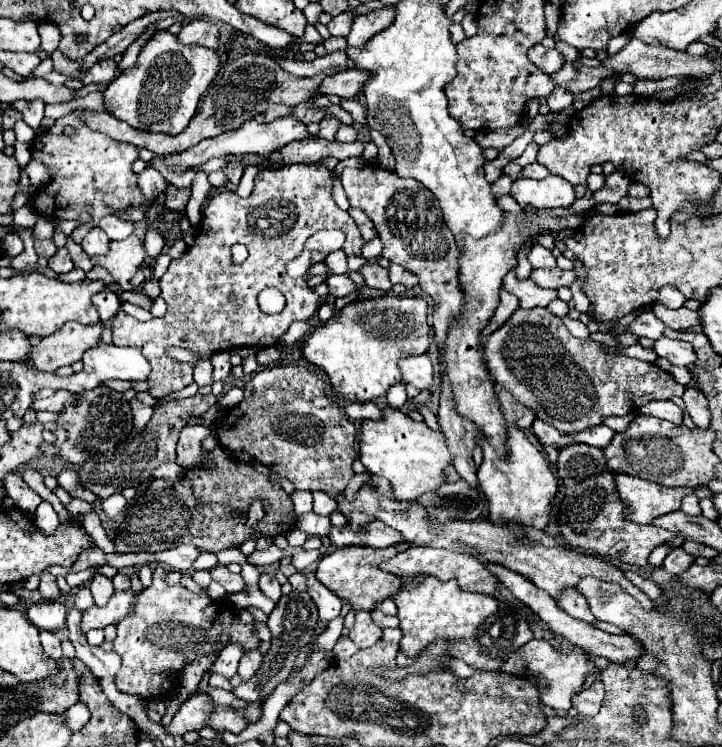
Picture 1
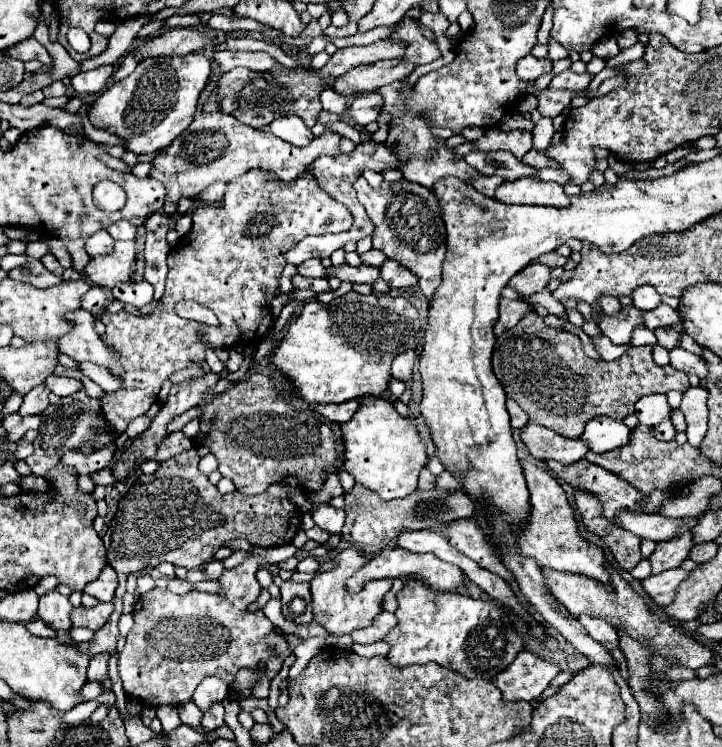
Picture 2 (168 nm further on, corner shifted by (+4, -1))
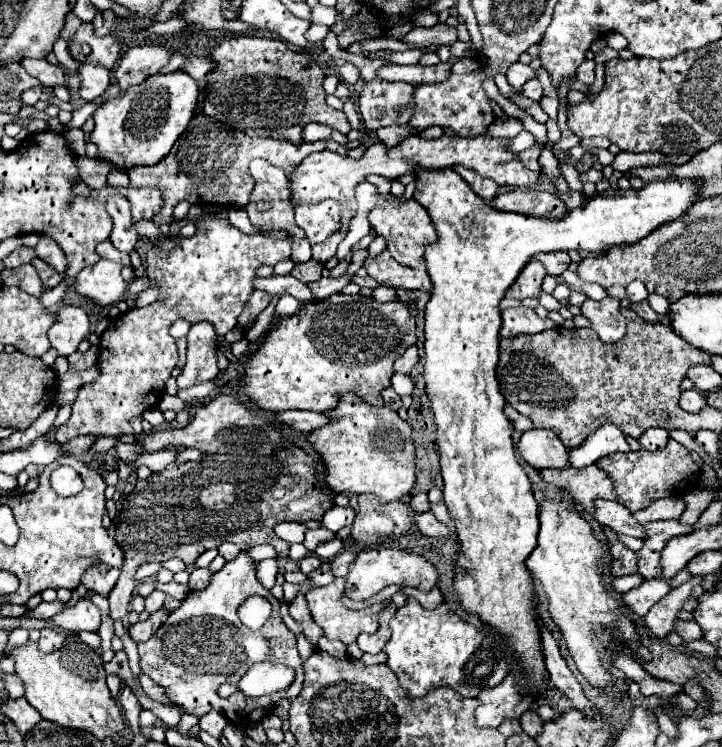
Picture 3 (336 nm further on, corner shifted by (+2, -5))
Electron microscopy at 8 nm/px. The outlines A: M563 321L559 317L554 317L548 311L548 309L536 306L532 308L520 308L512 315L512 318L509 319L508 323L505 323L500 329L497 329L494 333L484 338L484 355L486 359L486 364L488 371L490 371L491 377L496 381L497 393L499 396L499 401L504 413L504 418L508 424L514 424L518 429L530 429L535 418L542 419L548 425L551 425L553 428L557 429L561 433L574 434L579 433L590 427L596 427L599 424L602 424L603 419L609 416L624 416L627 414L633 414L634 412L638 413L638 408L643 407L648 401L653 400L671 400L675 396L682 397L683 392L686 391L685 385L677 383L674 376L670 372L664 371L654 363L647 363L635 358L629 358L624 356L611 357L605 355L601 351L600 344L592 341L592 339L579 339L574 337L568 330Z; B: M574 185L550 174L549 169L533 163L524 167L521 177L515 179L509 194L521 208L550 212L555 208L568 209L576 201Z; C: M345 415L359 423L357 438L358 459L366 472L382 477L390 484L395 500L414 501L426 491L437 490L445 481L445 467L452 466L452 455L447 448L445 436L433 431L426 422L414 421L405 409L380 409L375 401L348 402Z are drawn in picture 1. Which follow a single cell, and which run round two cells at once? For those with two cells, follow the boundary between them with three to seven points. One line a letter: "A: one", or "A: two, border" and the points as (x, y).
A: two, border (499, 388), (505, 389), (516, 400), (524, 404), (536, 417)
B: two, border (549, 174), (539, 179), (521, 176)
C: two, border (382, 410), (381, 416), (378, 419), (364, 418), (358, 422)

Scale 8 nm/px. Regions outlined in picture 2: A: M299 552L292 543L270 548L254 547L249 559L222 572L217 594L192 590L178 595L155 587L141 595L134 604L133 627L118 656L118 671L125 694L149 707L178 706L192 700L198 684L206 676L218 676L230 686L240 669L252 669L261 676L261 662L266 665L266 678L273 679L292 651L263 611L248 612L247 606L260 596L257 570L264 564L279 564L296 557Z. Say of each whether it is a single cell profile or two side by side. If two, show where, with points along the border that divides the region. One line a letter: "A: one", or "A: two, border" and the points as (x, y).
A: one

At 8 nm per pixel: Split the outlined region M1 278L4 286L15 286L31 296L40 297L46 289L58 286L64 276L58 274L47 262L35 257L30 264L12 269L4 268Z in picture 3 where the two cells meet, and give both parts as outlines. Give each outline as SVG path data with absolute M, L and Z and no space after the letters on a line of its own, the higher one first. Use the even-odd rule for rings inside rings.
M37 257L33 258L30 264L37 270L39 279L41 279L41 283L45 289L55 288L55 286L58 286L64 279L64 276L58 274L53 267L47 264L47 262L44 262Z
M22 264L18 268L4 268L1 271L2 284L4 286L15 286L31 296L40 297L45 287L39 279L37 270L31 264Z

